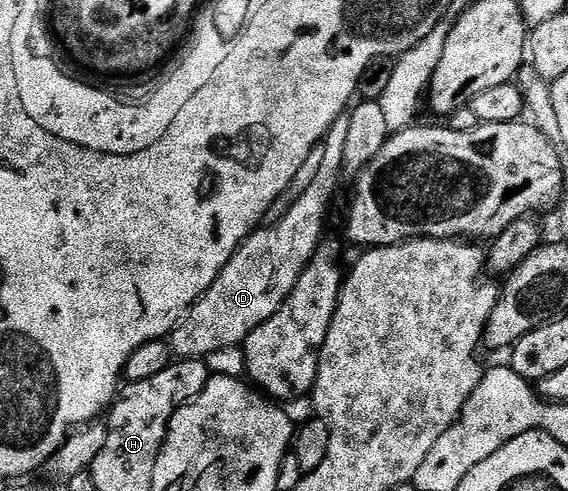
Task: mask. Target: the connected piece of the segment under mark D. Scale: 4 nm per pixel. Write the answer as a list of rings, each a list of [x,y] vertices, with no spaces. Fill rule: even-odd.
[[[349,110],[340,114],[323,140],[325,157],[312,186],[295,202],[277,223],[259,227],[232,254],[228,266],[220,270],[216,282],[204,290],[201,298],[179,320],[168,337],[169,348],[175,357],[192,360],[211,356],[216,350],[245,345],[246,339],[290,296],[300,274],[323,243],[322,231],[326,228],[326,214],[344,177],[344,145],[352,123]]]

